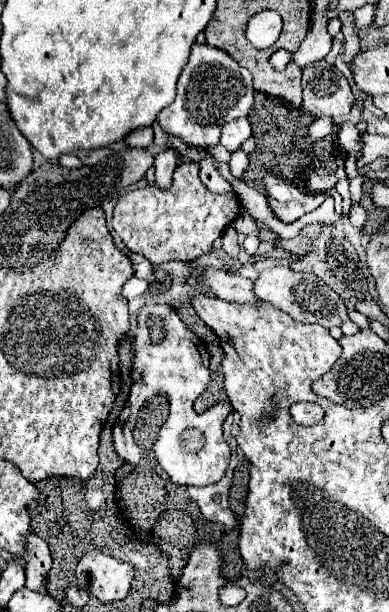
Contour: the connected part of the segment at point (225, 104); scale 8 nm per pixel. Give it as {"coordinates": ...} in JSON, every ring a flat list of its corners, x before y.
{"coordinates":[[195,42,191,46,189,62,183,68,177,82,177,98,157,116,157,122,165,134,175,136,189,146,209,150,219,144,223,124,235,118,247,118,251,106,251,72,243,68,237,60,233,60,225,50,217,50,215,46]]}

